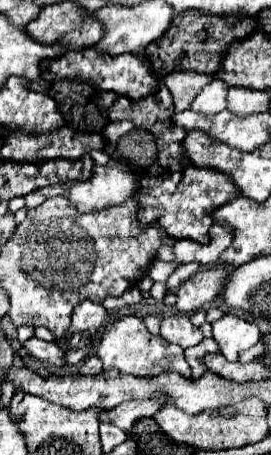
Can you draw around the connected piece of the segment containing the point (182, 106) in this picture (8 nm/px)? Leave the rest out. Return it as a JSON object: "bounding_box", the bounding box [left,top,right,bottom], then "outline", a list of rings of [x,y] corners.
{"bounding_box":[163,71,211,111],"outline":[[[173,71],[173,75],[167,75],[163,79],[163,83],[173,95],[175,111],[185,111],[201,93],[201,89],[211,83],[211,79],[211,75],[197,75],[195,71]]]}

